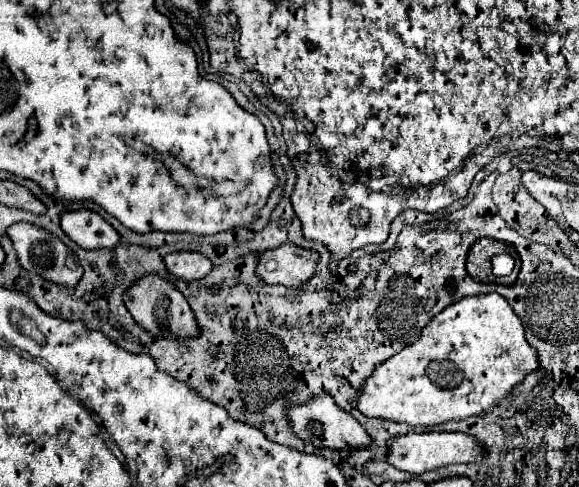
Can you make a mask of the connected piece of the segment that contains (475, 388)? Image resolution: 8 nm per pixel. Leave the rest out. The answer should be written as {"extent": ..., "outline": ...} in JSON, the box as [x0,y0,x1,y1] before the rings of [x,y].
{"extent":[358,292,538,428],"outline":[[[496,292],[466,296],[436,314],[422,330],[418,342],[406,346],[400,354],[376,366],[358,398],[358,410],[368,418],[384,418],[426,428],[442,422],[466,420],[470,416],[480,416],[492,410],[496,402],[502,402],[510,390],[524,382],[524,378],[538,366],[538,352],[526,342],[522,322],[504,296]]]}

